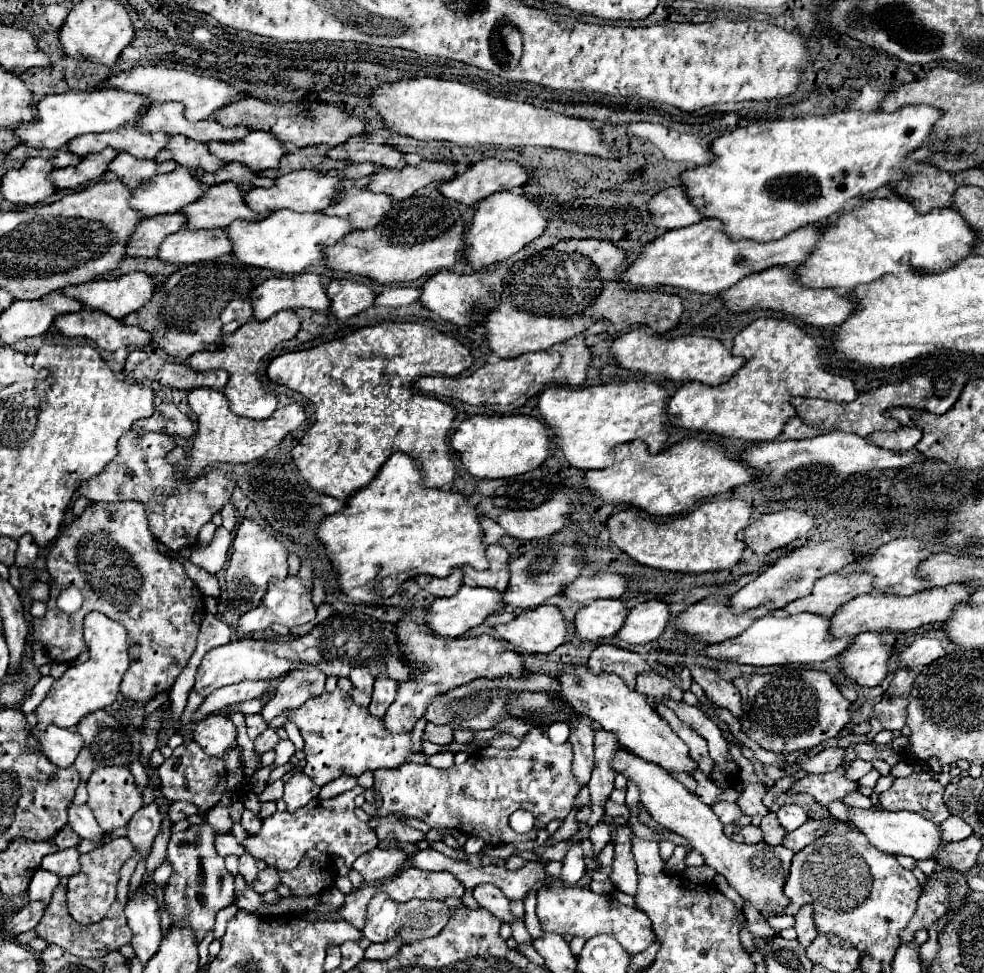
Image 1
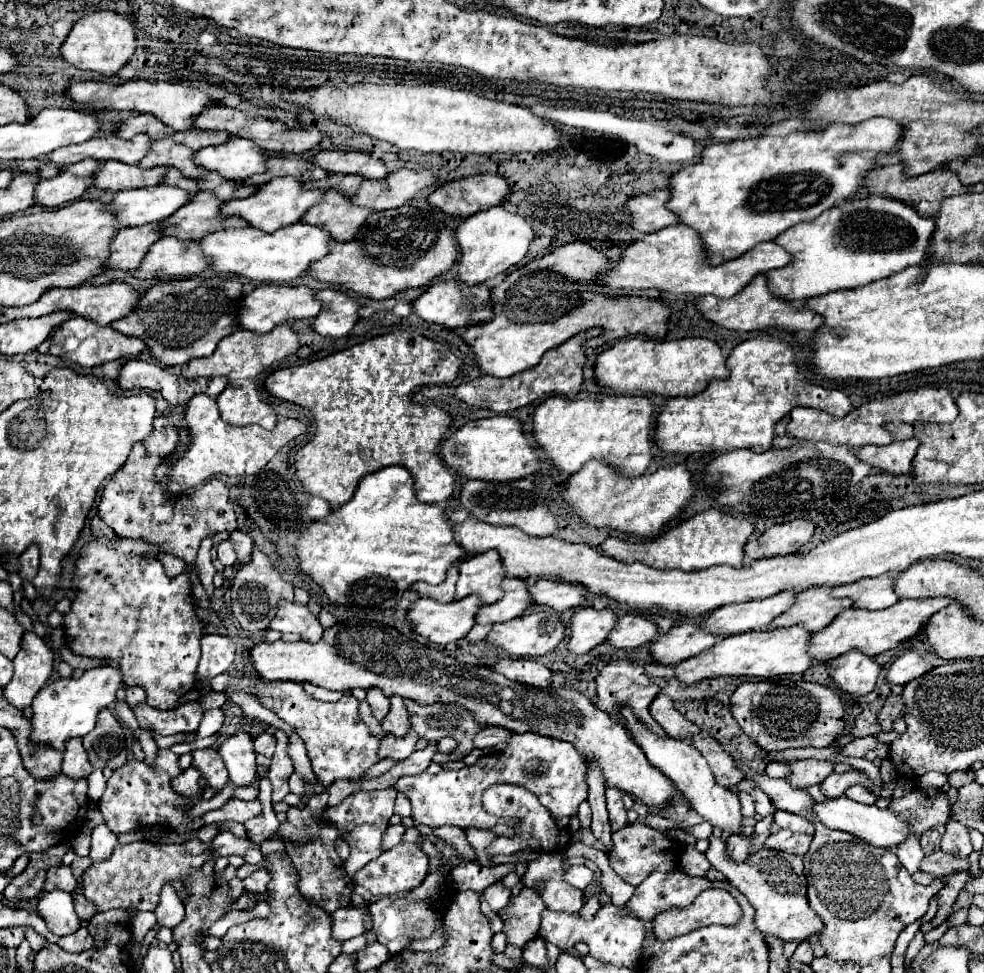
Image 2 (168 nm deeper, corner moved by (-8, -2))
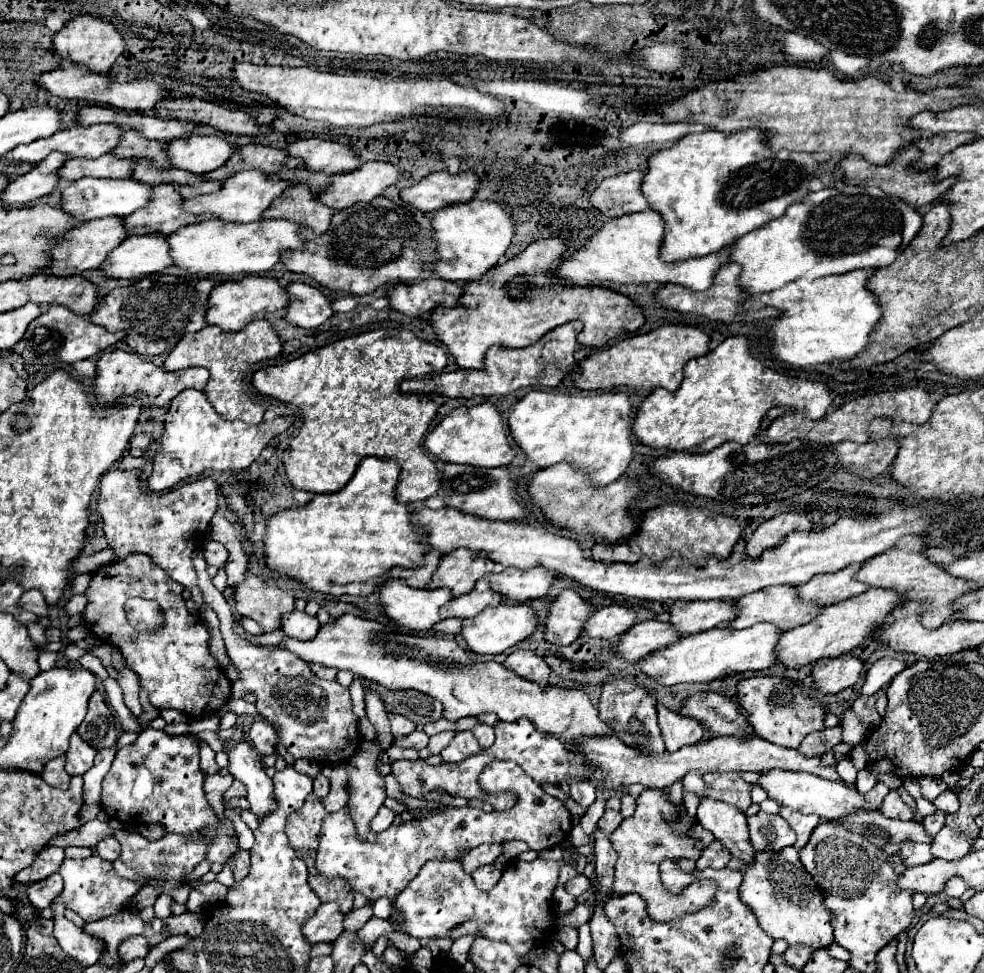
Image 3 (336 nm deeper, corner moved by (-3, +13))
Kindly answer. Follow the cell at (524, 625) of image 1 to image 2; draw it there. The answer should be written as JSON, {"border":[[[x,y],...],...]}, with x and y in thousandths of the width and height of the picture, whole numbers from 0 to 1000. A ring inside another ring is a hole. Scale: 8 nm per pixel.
{"border":[[[544,629],[544,631],[527,633],[519,639],[503,641],[493,658],[499,660],[501,664],[511,666],[511,670],[519,676],[546,676],[546,674],[554,674],[554,672],[562,670],[572,656],[574,656],[574,643],[570,641],[566,631],[562,631],[562,629]]]}

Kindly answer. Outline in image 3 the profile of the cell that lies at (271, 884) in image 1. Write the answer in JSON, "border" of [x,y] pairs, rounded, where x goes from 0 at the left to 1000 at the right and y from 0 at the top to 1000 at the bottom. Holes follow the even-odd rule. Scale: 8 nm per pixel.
{"border":[[[242,875],[234,883],[234,893],[236,893],[238,905],[246,905],[250,901],[250,897],[254,897],[254,877],[252,875]]]}

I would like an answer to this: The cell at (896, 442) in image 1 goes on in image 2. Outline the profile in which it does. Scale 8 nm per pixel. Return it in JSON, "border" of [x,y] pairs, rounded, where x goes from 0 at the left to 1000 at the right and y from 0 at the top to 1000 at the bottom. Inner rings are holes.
{"border":[[[926,450],[901,458],[875,458],[871,462],[871,469],[895,485],[922,487],[926,485],[926,475],[930,471],[932,460],[934,460],[934,452]]]}

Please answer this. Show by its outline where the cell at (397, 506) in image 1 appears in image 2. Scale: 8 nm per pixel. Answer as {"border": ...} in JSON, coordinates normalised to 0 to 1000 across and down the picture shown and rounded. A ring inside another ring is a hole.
{"border":[[[393,479],[381,487],[369,489],[361,510],[353,518],[316,539],[300,559],[300,573],[306,588],[316,592],[330,606],[336,619],[353,623],[399,625],[418,600],[426,596],[434,600],[448,600],[456,582],[475,573],[475,567],[462,559],[462,536],[454,532],[452,518],[426,516],[418,487],[410,479]]]}

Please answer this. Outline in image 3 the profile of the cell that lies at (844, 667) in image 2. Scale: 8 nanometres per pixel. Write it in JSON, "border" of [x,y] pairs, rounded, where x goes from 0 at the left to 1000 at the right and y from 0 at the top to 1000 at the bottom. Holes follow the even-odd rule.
{"border":[[[854,673],[848,677],[833,677],[825,683],[827,706],[835,714],[850,714],[860,706],[866,706],[876,690],[876,679],[866,673]]]}

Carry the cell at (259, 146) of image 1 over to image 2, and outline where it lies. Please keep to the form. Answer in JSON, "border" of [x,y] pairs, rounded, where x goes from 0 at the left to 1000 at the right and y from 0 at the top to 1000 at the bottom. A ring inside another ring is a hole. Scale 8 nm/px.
{"border":[[[233,142],[229,148],[208,150],[198,158],[198,166],[214,177],[223,177],[231,185],[241,187],[271,175],[271,158],[251,142]]]}

